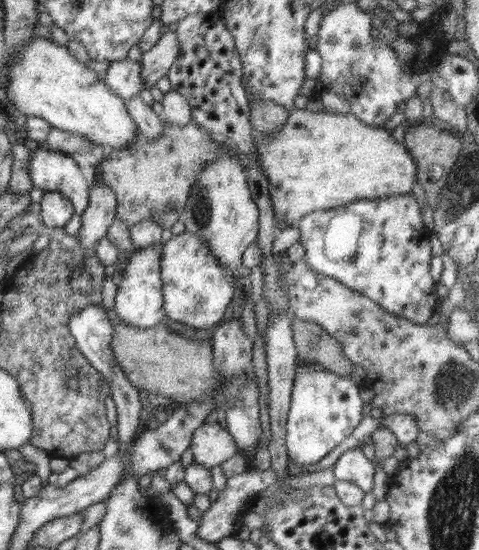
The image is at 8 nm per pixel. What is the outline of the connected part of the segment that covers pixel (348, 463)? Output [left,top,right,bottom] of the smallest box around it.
[334,448,374,493]

